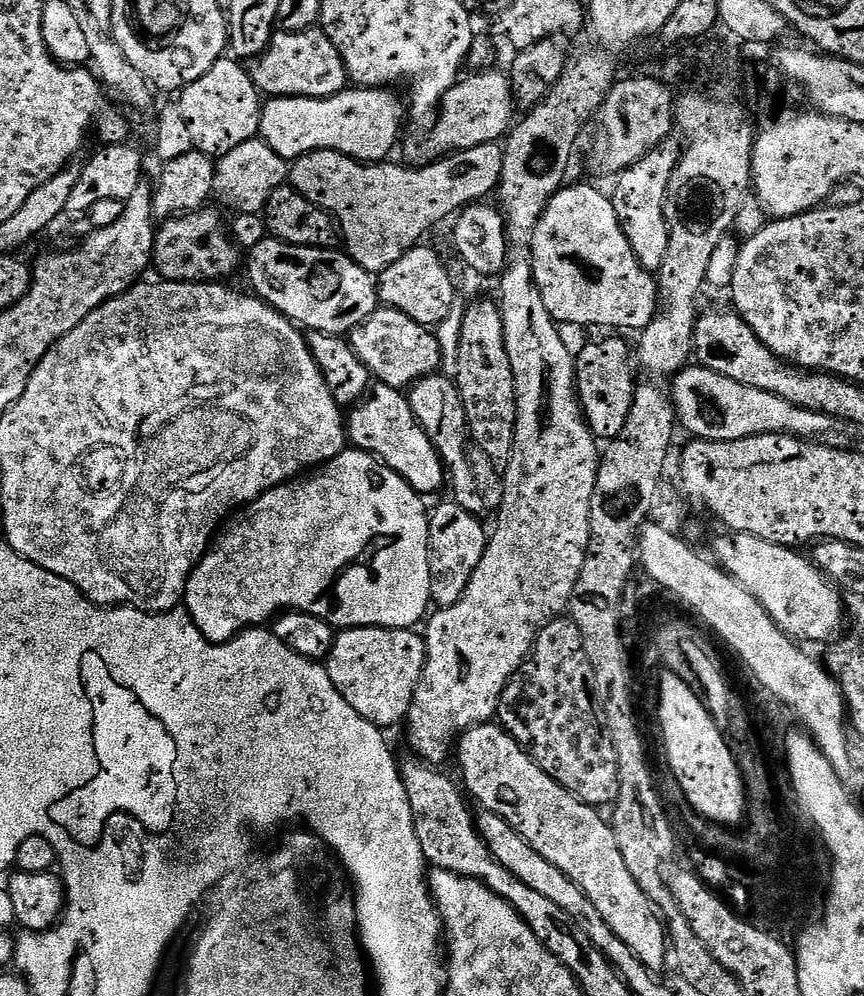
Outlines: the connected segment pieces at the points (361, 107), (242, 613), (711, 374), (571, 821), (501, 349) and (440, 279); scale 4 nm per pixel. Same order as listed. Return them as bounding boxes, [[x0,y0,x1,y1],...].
[[269,86,406,163],[182,450,434,644],[672,366,834,440],[454,723,670,970],[454,301,516,442],[379,247,456,326]]

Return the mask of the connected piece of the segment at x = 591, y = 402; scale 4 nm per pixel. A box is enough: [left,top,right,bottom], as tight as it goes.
[574,340,637,442]

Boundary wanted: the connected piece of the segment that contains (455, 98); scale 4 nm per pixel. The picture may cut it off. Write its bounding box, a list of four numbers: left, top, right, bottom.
[424,70,514,158]

